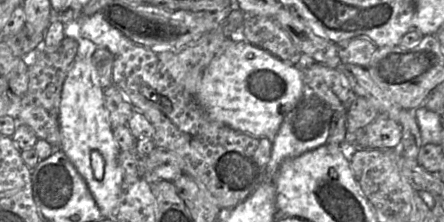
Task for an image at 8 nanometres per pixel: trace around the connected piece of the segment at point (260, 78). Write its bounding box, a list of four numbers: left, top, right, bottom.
[197,37,305,140]

